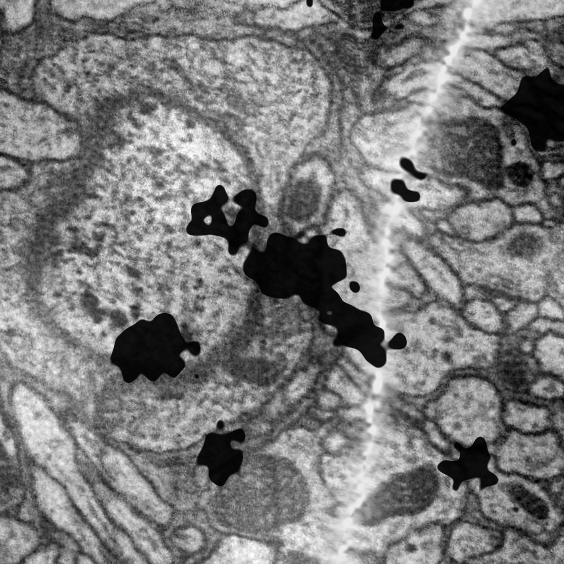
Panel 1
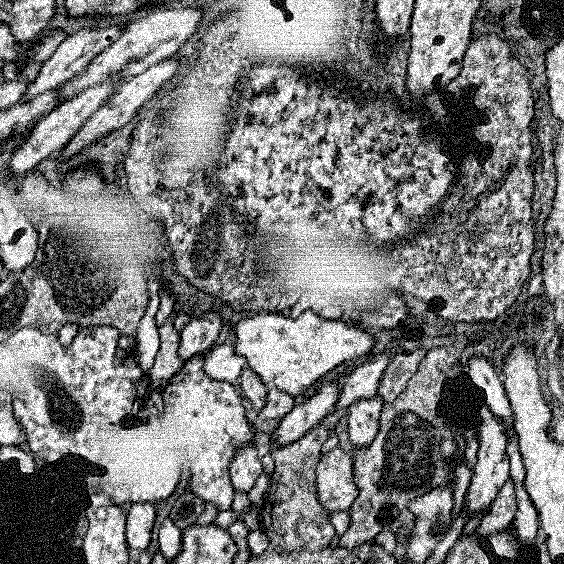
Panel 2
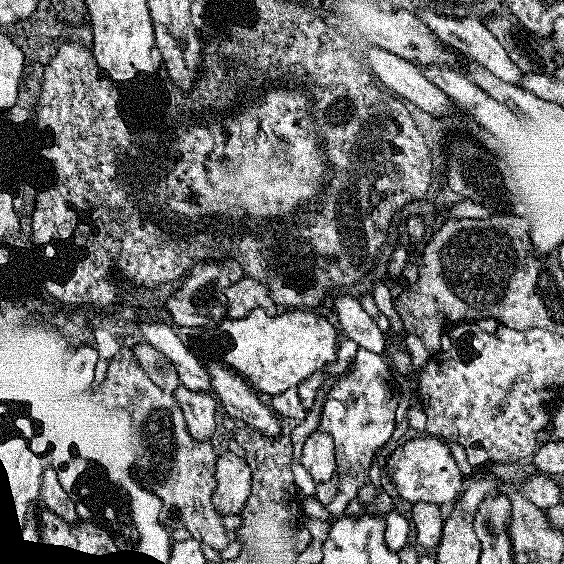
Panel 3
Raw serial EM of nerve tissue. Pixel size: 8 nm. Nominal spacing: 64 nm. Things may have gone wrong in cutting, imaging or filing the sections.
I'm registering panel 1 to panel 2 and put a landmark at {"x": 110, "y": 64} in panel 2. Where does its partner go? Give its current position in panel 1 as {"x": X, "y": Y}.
{"x": 57, "y": 458}

